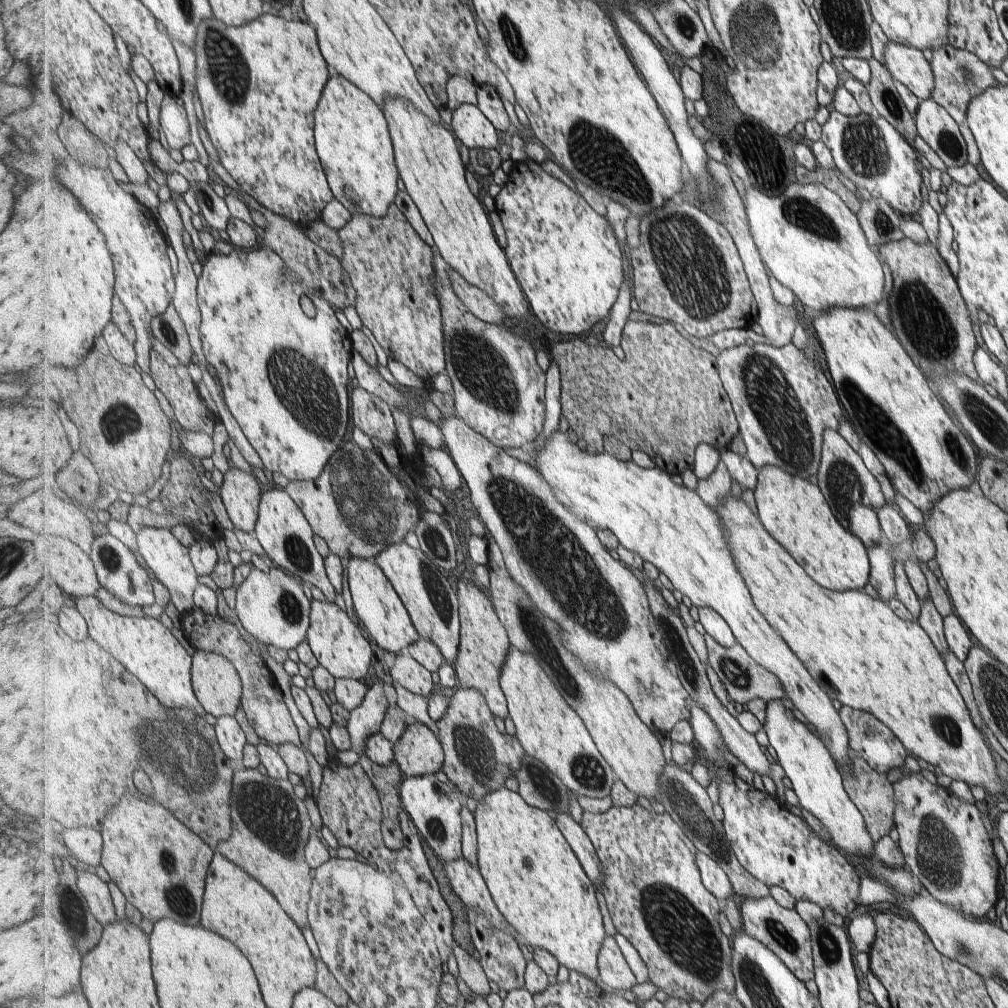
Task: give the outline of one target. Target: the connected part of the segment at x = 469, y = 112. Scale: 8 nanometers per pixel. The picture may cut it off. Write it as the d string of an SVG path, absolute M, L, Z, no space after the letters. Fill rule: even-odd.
M463 104L452 112L452 124L450 129L468 149L499 148L499 132L491 124L491 120L481 112L478 106Z

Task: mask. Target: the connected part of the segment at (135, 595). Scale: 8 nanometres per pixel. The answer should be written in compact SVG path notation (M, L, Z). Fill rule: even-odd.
M104 534L97 536L93 542L93 550L90 555L91 560L96 567L100 586L106 589L117 599L130 604L131 606L139 606L147 608L155 604L155 594L153 594L153 580L147 574L147 570L139 564L137 556L115 536Z

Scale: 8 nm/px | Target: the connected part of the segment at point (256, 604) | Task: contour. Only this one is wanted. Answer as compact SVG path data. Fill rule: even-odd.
M271 565L268 573L252 568L250 575L236 590L235 610L246 633L265 642L267 647L272 645L284 650L296 650L297 646L307 639L311 627L312 599L305 594L303 583L281 567L274 565Z

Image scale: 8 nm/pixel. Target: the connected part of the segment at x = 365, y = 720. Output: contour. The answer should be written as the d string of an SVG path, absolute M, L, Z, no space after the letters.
M372 680L365 700L361 706L350 711L347 719L346 730L353 751L362 753L366 749L367 740L376 733L382 733L387 710L389 700L385 694L385 684L380 680Z

